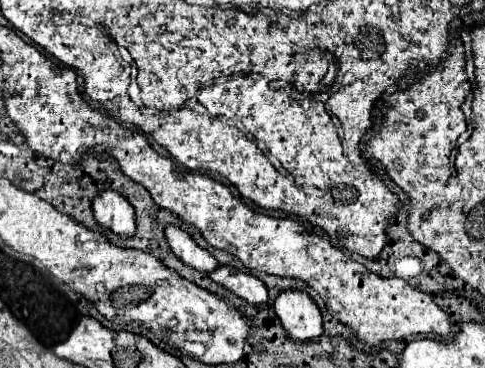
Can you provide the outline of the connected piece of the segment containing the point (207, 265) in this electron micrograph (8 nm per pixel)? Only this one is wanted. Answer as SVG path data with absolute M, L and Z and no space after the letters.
M171 225L171 227L167 227L165 233L167 233L167 243L169 243L171 251L185 265L189 265L197 271L205 271L205 273L211 273L217 267L215 257L207 249L201 249L185 229L181 229L177 225Z

